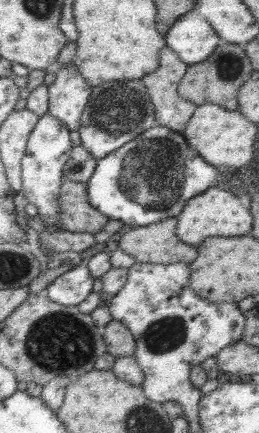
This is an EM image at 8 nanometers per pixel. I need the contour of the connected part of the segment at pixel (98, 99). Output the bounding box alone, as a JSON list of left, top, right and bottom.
[78,80,157,160]

